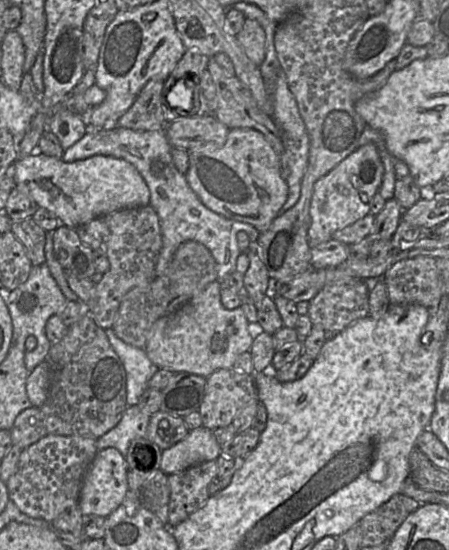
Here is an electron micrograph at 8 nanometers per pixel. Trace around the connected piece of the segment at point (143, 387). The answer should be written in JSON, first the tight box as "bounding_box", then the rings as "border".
{"bounding_box":[105,327,159,406],"border":[[[112,327],[106,329],[105,333],[126,372],[127,406],[135,406],[148,389],[148,381],[159,368],[150,361],[144,349],[122,341],[116,336]]]}

